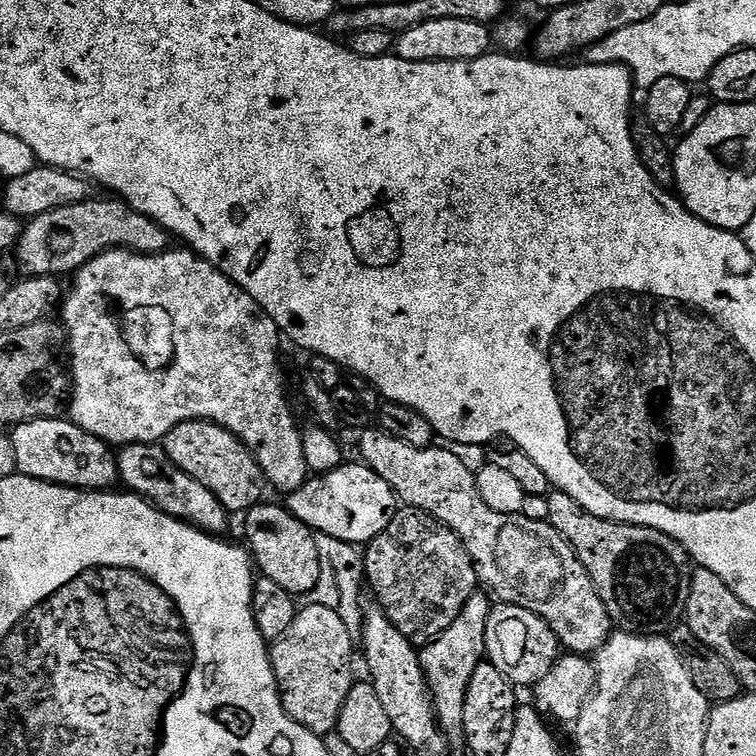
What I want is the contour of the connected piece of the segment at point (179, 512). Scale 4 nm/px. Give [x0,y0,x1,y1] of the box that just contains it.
[116,443,230,534]

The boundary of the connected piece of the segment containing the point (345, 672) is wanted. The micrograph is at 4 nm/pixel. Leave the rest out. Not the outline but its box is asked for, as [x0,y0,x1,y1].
[270,605,354,738]

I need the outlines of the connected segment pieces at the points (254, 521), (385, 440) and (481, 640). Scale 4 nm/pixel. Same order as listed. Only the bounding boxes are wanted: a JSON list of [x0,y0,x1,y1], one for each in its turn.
[[243,502,319,598],[359,430,614,654],[420,590,493,742]]

